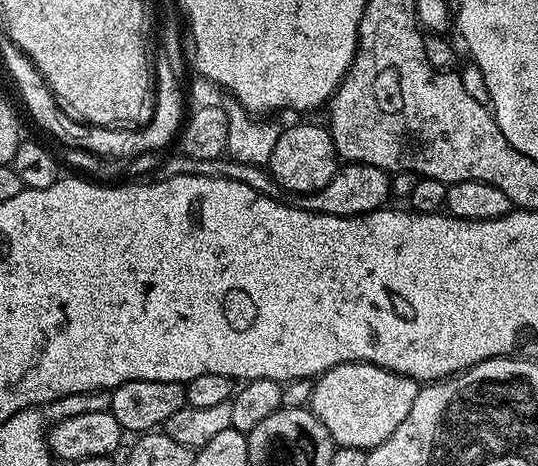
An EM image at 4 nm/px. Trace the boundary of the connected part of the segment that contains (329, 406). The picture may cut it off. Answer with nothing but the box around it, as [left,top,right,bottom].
[310,362,421,450]

